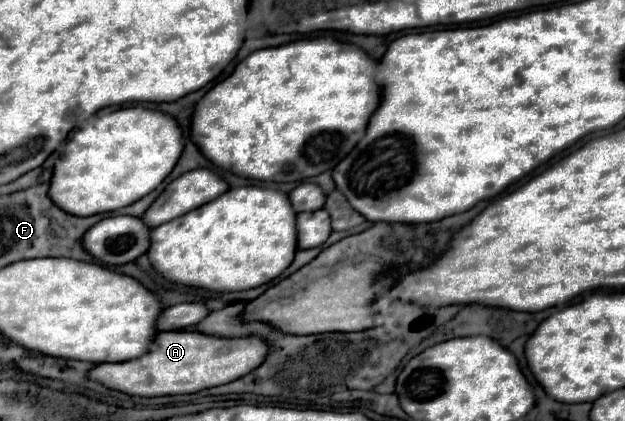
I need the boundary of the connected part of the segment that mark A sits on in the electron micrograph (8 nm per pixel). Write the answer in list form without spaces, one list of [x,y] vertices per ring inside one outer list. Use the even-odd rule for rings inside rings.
[[[176,330],[156,334],[150,350],[134,360],[118,364],[96,364],[88,378],[100,382],[110,390],[130,396],[166,396],[166,394],[194,394],[204,388],[228,384],[254,370],[266,358],[268,348],[260,338],[214,338],[200,332]]]

